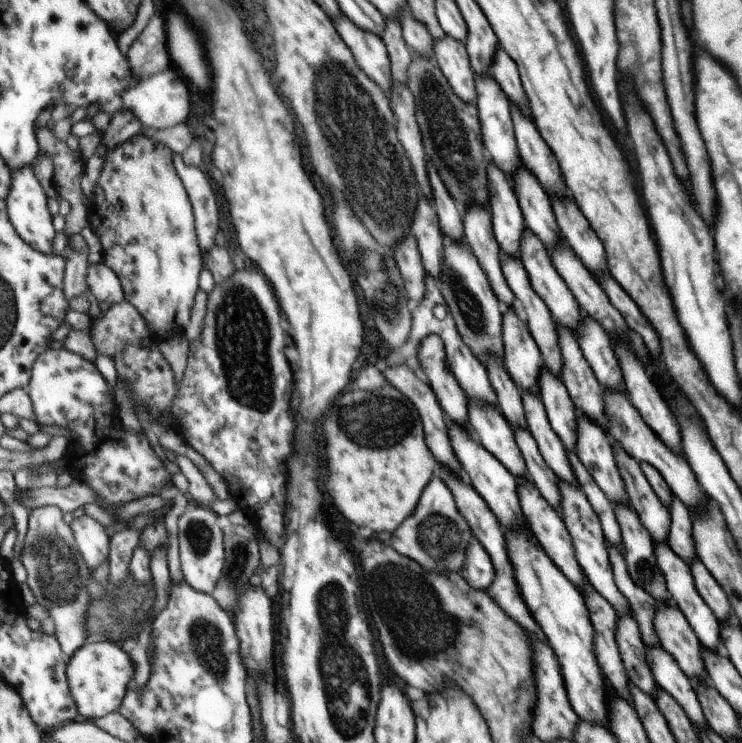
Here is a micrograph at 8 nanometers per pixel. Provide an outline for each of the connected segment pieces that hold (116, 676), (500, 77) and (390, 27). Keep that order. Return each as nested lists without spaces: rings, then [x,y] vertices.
[[[90,639],[75,654],[69,658],[66,668],[66,675],[70,682],[71,692],[78,704],[80,718],[94,721],[119,711],[127,694],[129,680],[133,678],[133,662],[129,656],[128,648],[123,648],[121,644],[111,640]]]
[[[499,48],[499,60],[495,60],[493,66],[491,66],[489,74],[498,82],[499,88],[503,90],[503,94],[511,102],[519,104],[523,108],[523,112],[527,112],[529,108],[527,108],[525,92],[523,92],[519,76],[517,76],[517,66],[513,64],[511,58],[507,58],[507,54],[501,48]]]
[[[387,17],[384,19],[383,30],[379,37],[384,44],[393,81],[405,83],[406,70],[411,60],[411,50],[407,48],[402,37],[402,30],[398,19]]]

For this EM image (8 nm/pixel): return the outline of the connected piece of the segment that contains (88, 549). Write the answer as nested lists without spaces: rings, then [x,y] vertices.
[[[88,515],[75,518],[71,525],[80,552],[79,556],[84,558],[90,569],[94,570],[99,564],[109,560],[112,534],[108,528]]]

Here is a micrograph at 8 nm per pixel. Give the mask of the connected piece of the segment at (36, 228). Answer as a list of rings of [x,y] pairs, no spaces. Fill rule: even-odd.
[[[27,166],[18,171],[12,171],[12,187],[6,198],[10,219],[18,229],[18,233],[34,249],[47,255],[57,255],[54,247],[56,234],[60,221],[51,214],[49,198],[46,189],[39,182],[32,166]]]

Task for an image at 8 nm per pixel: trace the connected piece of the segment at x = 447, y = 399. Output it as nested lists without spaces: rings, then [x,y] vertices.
[[[435,333],[424,336],[416,348],[416,357],[421,372],[427,376],[427,382],[445,413],[445,420],[470,430],[466,393],[462,391],[446,363],[442,337]]]

